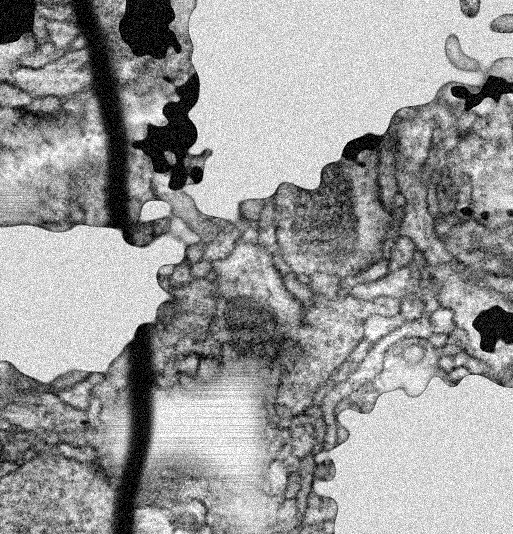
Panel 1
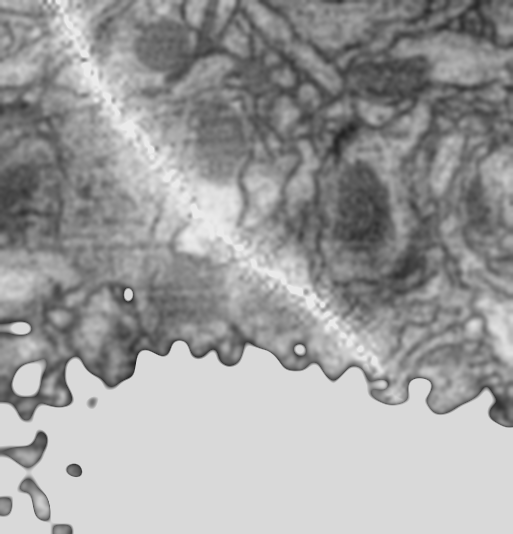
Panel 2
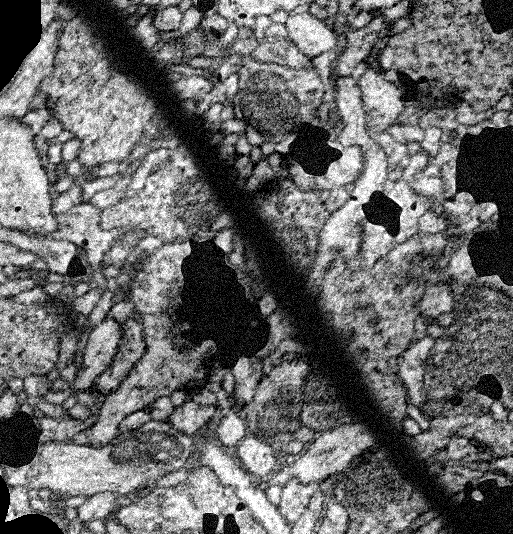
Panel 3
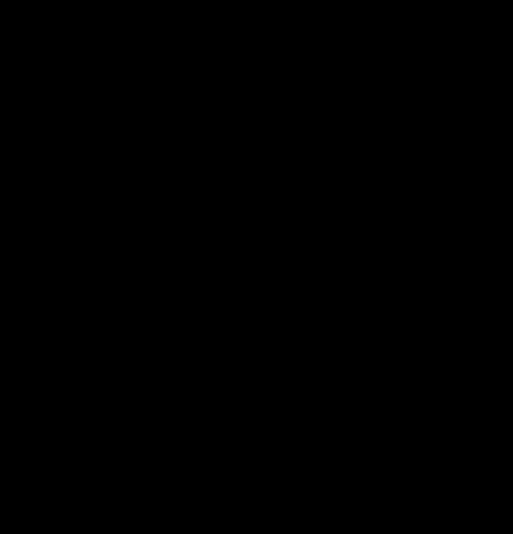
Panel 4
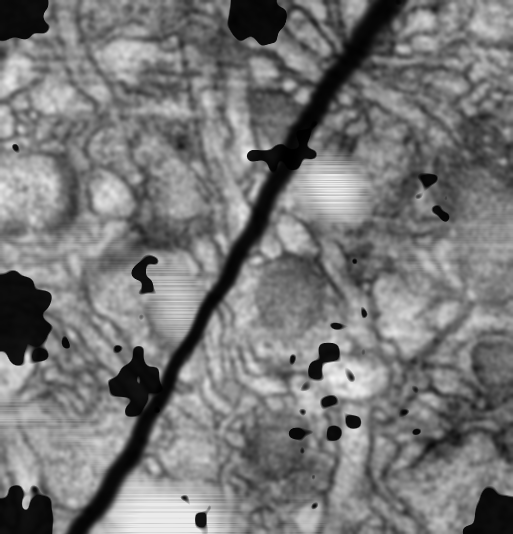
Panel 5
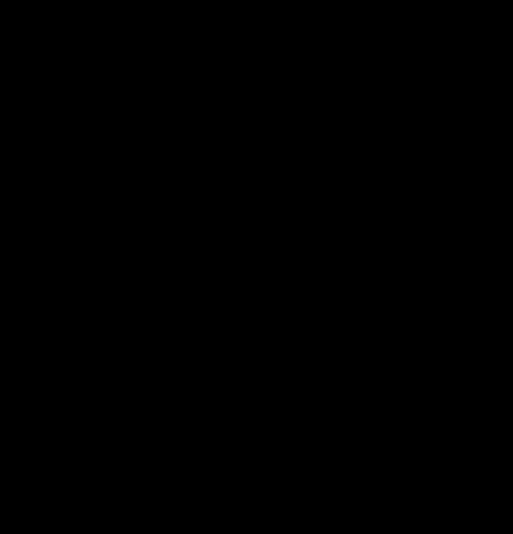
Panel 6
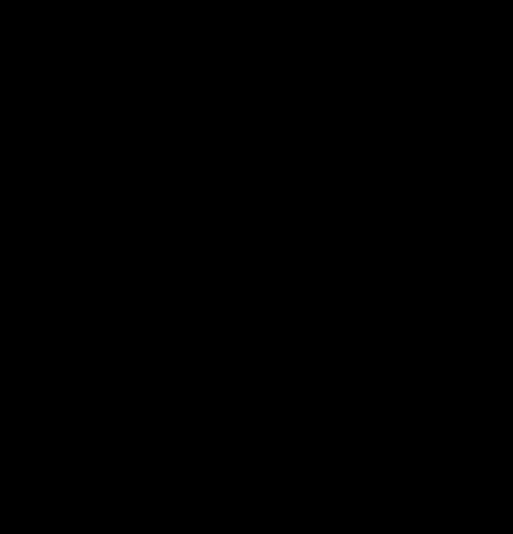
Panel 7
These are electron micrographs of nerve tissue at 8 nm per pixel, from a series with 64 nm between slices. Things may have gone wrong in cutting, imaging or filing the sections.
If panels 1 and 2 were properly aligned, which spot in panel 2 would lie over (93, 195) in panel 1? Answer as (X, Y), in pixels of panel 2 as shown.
(70, 184)

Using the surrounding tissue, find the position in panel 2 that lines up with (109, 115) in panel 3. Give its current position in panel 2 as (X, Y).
(441, 405)

